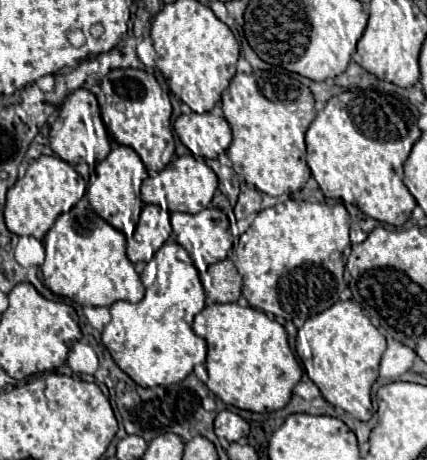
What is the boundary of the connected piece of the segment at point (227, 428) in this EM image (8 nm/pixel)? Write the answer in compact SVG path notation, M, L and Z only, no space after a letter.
M224 410L216 416L214 428L216 428L216 436L226 438L228 442L238 442L240 438L246 438L250 432L248 422L230 410Z

